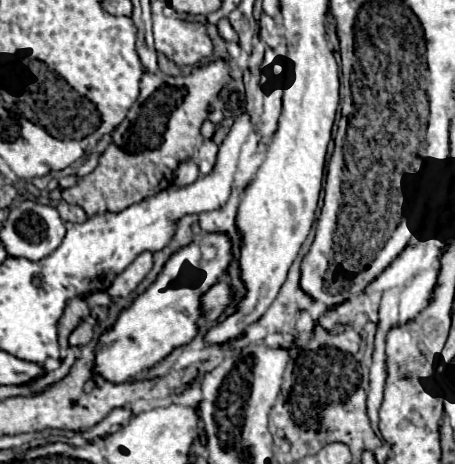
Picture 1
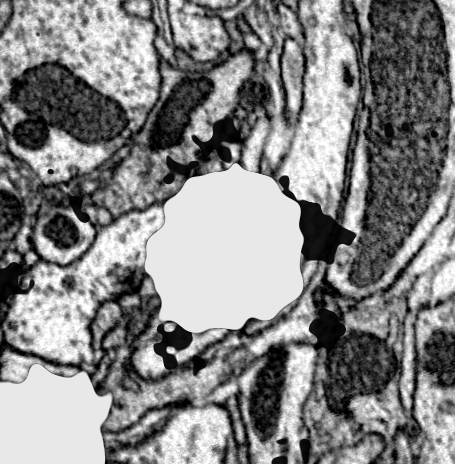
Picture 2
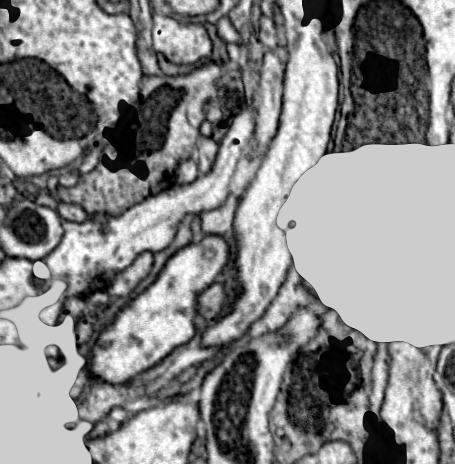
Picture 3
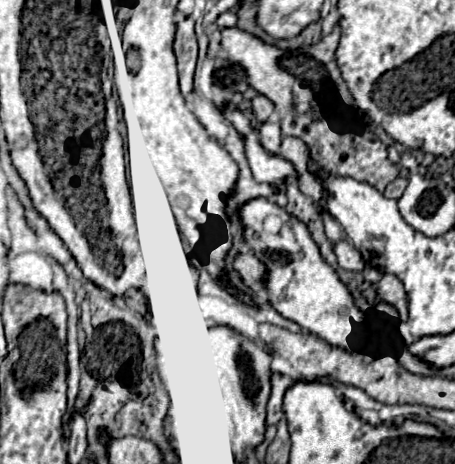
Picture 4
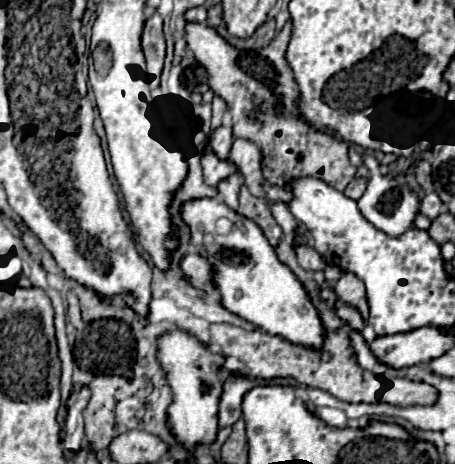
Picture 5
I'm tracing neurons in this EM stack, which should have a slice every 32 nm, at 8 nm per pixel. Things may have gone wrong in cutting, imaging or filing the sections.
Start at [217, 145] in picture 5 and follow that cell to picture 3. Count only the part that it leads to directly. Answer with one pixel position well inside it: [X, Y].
[208, 147]

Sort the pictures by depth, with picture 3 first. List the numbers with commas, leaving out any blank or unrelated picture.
3, 1, 2, 4, 5

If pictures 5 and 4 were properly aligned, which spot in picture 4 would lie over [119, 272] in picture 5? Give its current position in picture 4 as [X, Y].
[129, 276]

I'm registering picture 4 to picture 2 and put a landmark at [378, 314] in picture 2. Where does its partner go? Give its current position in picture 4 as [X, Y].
[98, 303]

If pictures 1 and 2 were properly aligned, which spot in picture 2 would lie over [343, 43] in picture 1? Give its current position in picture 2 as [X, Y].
[360, 31]

